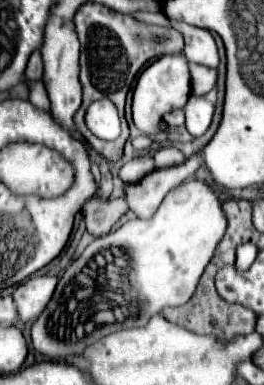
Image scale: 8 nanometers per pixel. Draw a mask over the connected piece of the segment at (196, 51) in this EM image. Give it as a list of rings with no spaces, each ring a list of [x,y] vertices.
[[[171,21],[171,25],[185,39],[185,55],[191,63],[199,63],[205,67],[219,67],[219,53],[213,35],[207,29],[199,29],[181,21]]]

